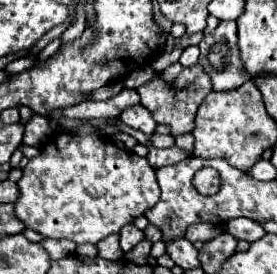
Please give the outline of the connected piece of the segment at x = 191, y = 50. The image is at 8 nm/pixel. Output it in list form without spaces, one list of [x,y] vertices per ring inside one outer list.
[[[188,47],[188,49],[184,49],[184,53],[182,53],[182,57],[180,57],[180,63],[182,63],[184,67],[192,67],[192,65],[198,63],[198,55],[200,55],[198,47]]]

